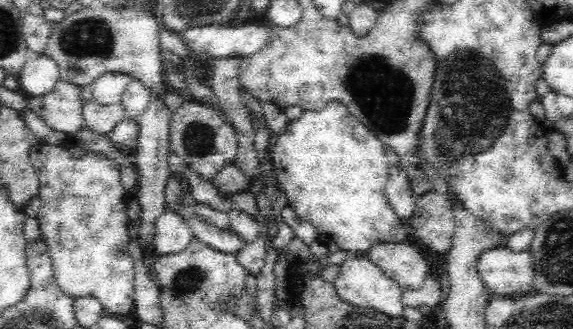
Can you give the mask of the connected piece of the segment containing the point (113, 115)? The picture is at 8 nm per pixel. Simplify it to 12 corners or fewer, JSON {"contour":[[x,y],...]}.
{"contour":[[122,102],[102,106],[84,104],[82,116],[88,130],[108,136],[122,120],[128,120]]}

